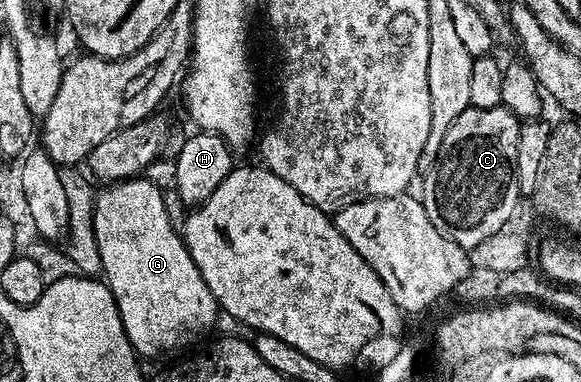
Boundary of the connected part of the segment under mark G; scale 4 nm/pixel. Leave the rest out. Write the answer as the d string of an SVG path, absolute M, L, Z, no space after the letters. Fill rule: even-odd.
M142 179L113 183L97 195L94 228L105 283L117 302L130 345L139 357L145 359L180 348L208 330L210 332L215 327L220 309L199 268L192 262L183 237L174 230L161 190L154 183Z

